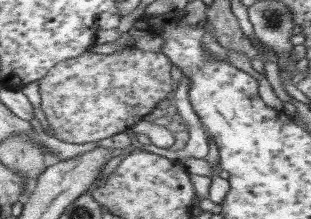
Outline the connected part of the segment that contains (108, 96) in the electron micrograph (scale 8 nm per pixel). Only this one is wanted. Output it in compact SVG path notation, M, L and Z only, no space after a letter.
M126 46L112 54L86 51L74 58L60 61L38 81L42 95L41 109L48 122L47 134L70 144L88 144L131 129L144 116L148 116L156 108L156 104L172 94L172 64L162 51L144 51L135 46Z

